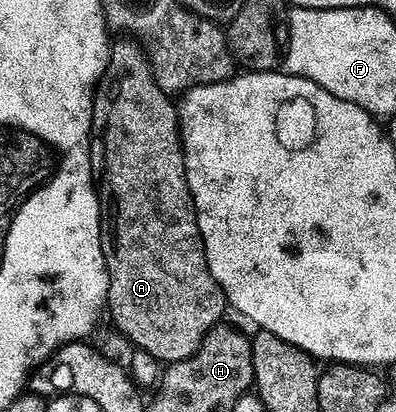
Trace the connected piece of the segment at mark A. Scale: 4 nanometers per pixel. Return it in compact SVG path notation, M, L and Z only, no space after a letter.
M115 39L111 41L111 57L107 60L107 71L101 78L102 84L107 84L107 122L103 125L103 182L97 185L99 203L105 214L105 229L109 234L109 241L115 244L114 253L107 258L107 303L106 312L111 313L115 325L132 341L131 345L136 349L144 349L155 357L159 363L170 363L189 359L201 347L205 335L215 325L224 320L223 312L228 312L227 296L221 291L217 279L209 271L209 263L205 259L203 250L203 234L199 218L195 215L195 204L189 191L187 172L183 162L183 143L179 135L179 115L174 100L155 82L155 76L151 70L151 63L139 42L134 39Z

